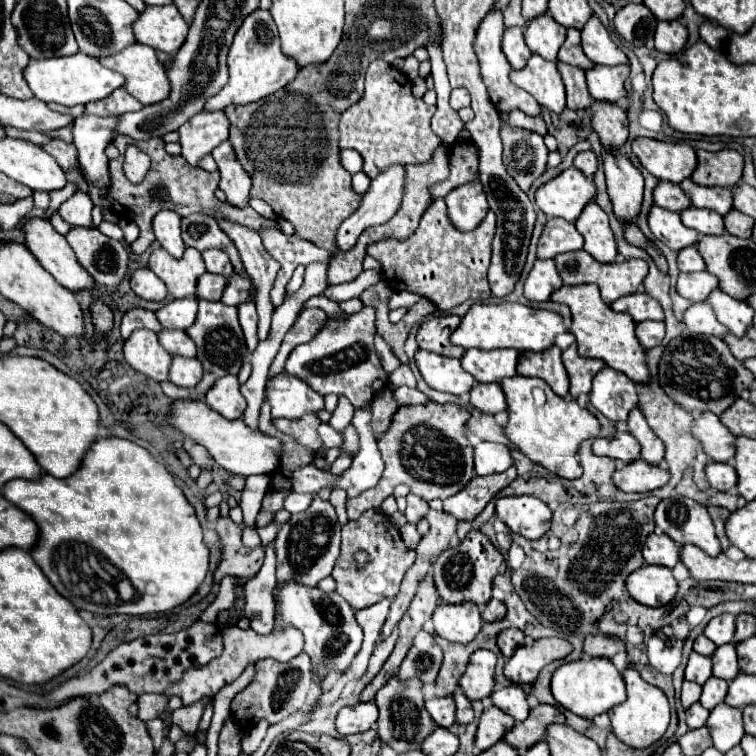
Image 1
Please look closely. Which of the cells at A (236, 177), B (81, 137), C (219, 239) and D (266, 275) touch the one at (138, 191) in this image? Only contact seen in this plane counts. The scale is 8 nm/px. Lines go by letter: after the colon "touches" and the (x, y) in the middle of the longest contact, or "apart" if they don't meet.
A: touches (236, 207)
B: touches (107, 191)
C: touches (200, 213)
D: touches (239, 223)

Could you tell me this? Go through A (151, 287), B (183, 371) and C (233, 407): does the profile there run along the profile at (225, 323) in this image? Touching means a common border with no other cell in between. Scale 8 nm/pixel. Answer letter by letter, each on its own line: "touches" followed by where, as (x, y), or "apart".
A: apart
B: touches (202, 371)
C: touches (213, 383)

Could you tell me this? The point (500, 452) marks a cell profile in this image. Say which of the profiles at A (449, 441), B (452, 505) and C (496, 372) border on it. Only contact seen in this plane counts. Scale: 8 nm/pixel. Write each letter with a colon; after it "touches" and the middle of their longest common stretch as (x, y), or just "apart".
A: touches (473, 461)
B: touches (494, 473)
C: apart

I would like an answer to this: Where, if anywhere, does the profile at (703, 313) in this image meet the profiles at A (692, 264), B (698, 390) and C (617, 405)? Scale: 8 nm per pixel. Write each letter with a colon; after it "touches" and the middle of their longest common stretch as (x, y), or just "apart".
A: apart
B: touches (705, 334)
C: apart

